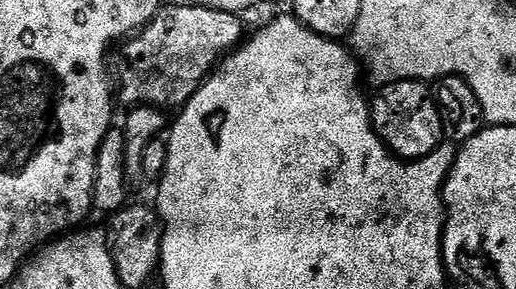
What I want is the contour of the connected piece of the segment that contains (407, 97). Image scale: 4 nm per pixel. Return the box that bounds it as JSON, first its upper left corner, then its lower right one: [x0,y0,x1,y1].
[370,80,445,160]

